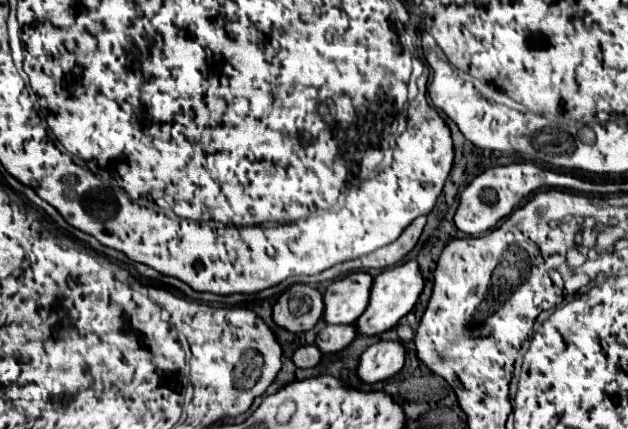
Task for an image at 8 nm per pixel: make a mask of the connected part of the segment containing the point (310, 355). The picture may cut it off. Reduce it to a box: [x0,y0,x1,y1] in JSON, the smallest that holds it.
[292,344,322,370]

